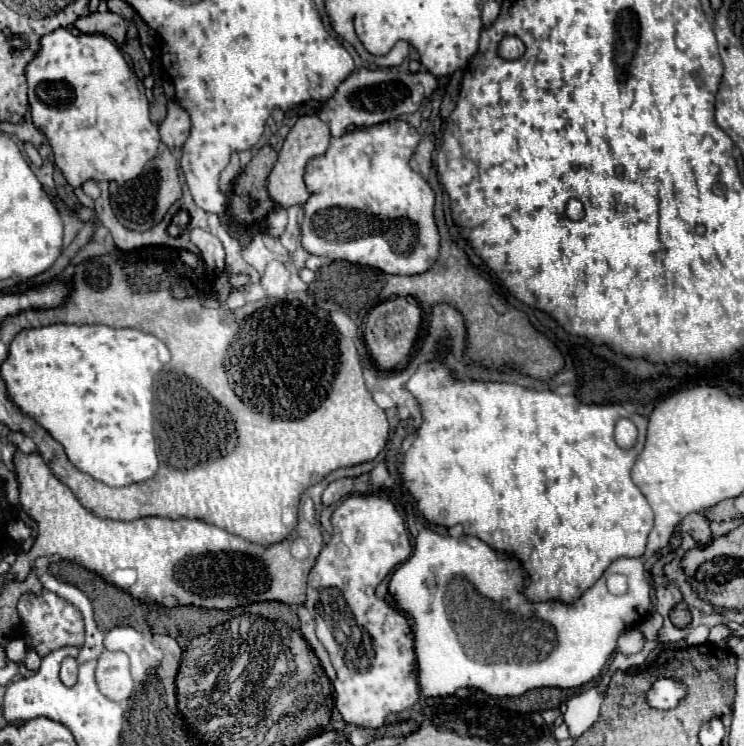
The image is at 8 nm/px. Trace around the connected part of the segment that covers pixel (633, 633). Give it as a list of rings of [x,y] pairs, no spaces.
[[[632,628],[618,638],[616,650],[622,654],[636,654],[642,650],[642,646],[644,646],[644,634],[640,632],[640,628]]]

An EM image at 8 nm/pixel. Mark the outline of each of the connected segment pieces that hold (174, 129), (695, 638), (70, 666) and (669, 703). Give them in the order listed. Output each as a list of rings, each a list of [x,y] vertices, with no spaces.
[[[178,102],[168,104],[166,118],[158,124],[160,138],[168,148],[182,146],[186,142],[186,136],[190,132],[190,118],[186,116],[186,110],[180,108]]]
[[[699,625],[690,631],[690,634],[686,636],[685,641],[689,646],[695,646],[702,644],[708,640],[709,629],[704,625]]]
[[[72,656],[64,658],[64,660],[62,660],[62,666],[60,666],[60,680],[62,680],[66,686],[70,686],[70,684],[74,684],[76,676],[78,676],[78,662],[76,662]]]
[[[658,678],[650,690],[646,692],[646,700],[652,708],[658,710],[670,710],[676,708],[678,702],[686,696],[684,682],[672,680],[672,678]]]

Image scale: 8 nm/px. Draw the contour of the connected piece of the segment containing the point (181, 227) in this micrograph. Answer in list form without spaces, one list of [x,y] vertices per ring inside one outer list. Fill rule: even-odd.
[[[180,210],[180,212],[176,212],[174,218],[172,218],[172,222],[170,222],[170,226],[168,226],[168,234],[170,234],[170,236],[180,236],[180,234],[186,230],[186,226],[188,226],[188,214]]]

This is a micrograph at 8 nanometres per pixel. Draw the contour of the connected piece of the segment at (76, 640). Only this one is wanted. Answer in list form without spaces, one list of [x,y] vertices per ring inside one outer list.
[[[42,592],[40,596],[26,594],[18,602],[18,612],[20,612],[20,618],[22,618],[22,632],[18,635],[23,636],[22,633],[24,633],[28,646],[36,648],[40,656],[46,656],[46,652],[52,652],[52,650],[62,648],[62,646],[78,646],[78,644],[82,644],[82,636],[84,636],[82,616],[78,616],[78,610],[72,604],[66,604],[66,600],[62,600],[60,596],[54,596],[52,592]]]

